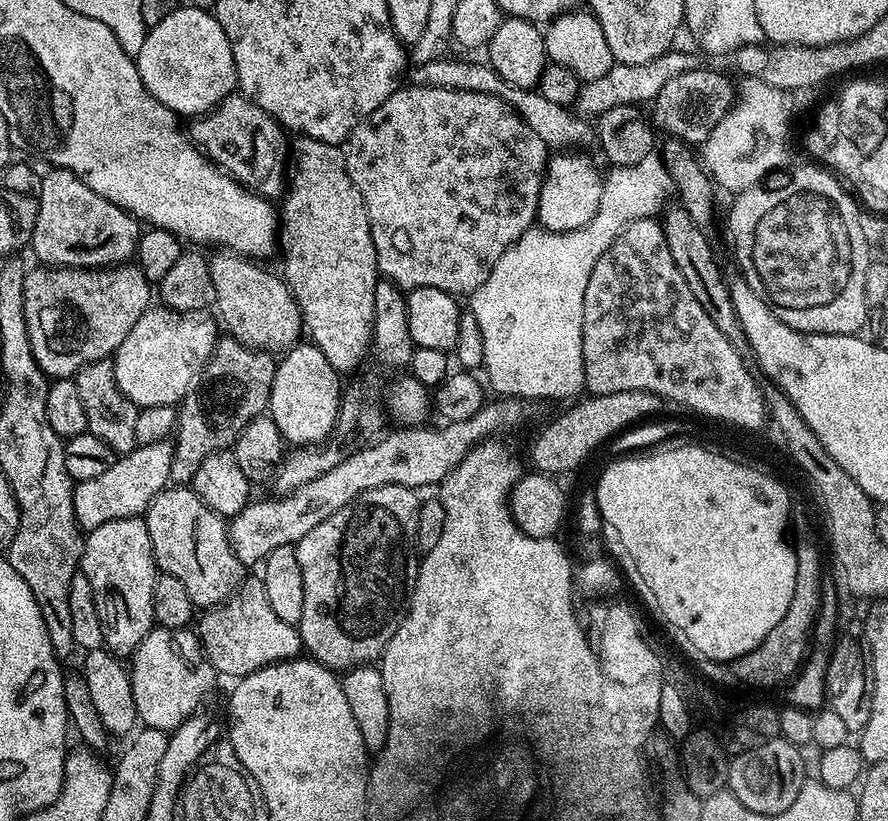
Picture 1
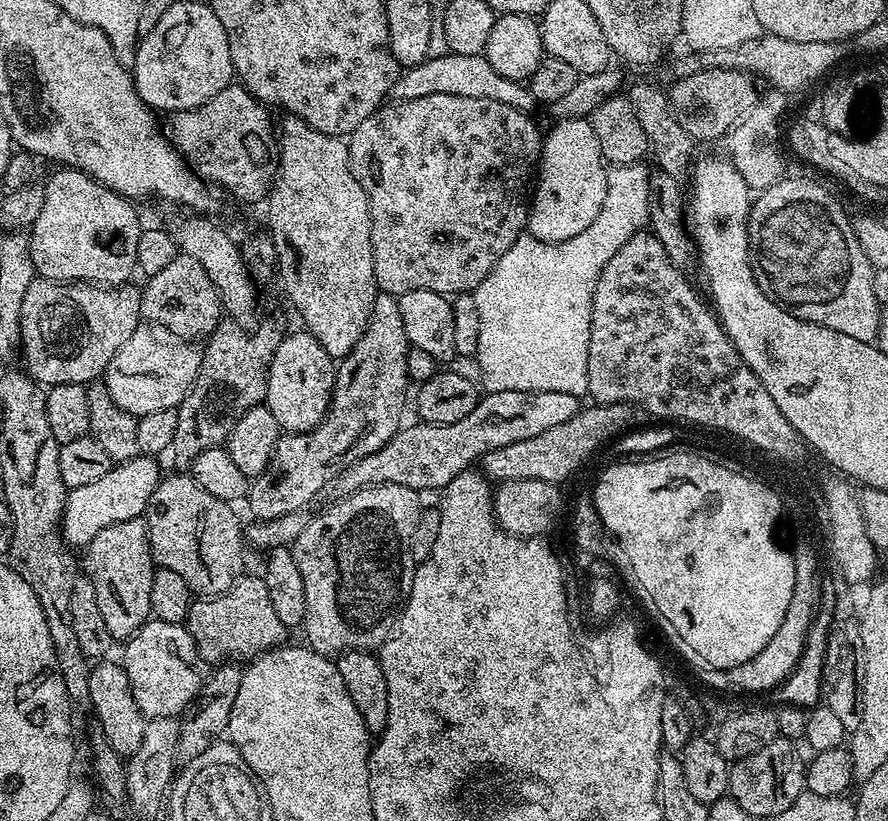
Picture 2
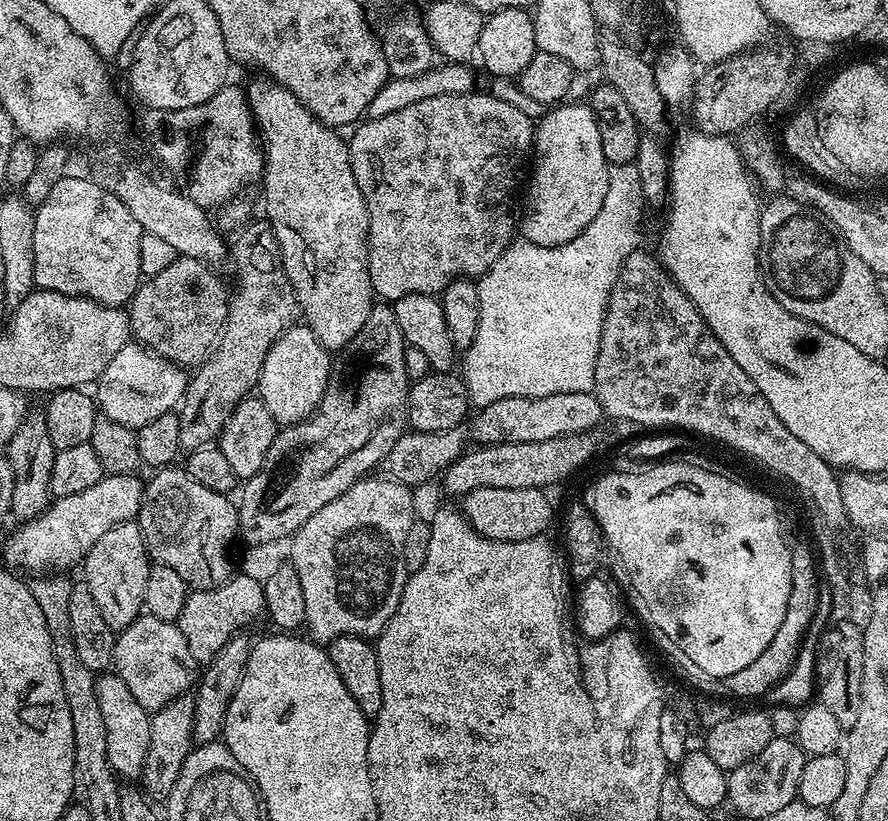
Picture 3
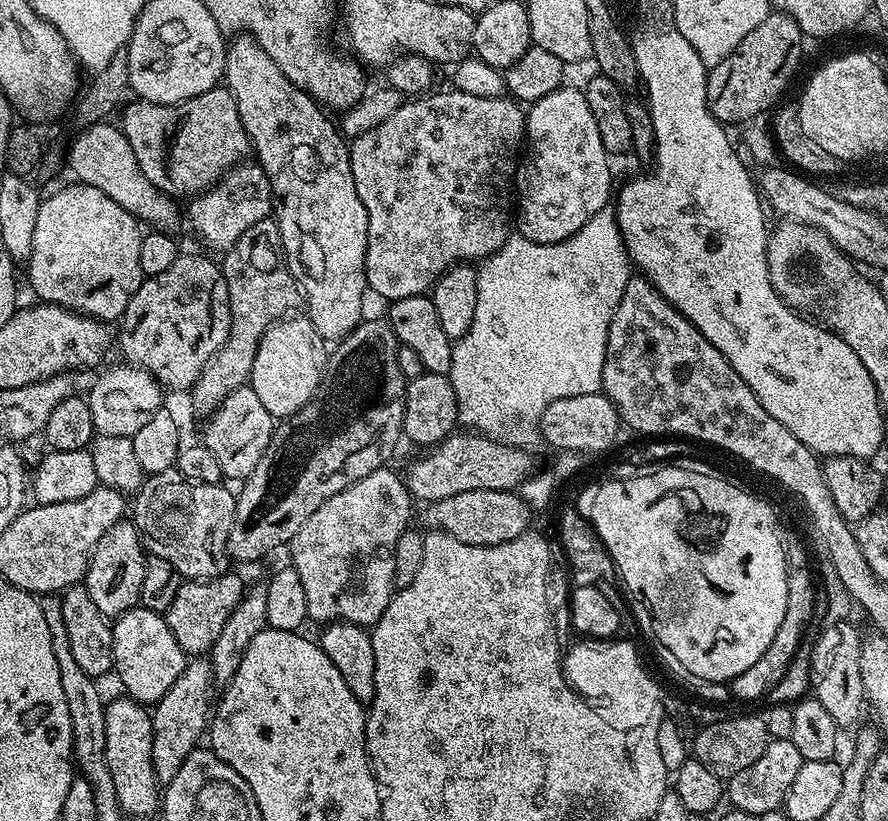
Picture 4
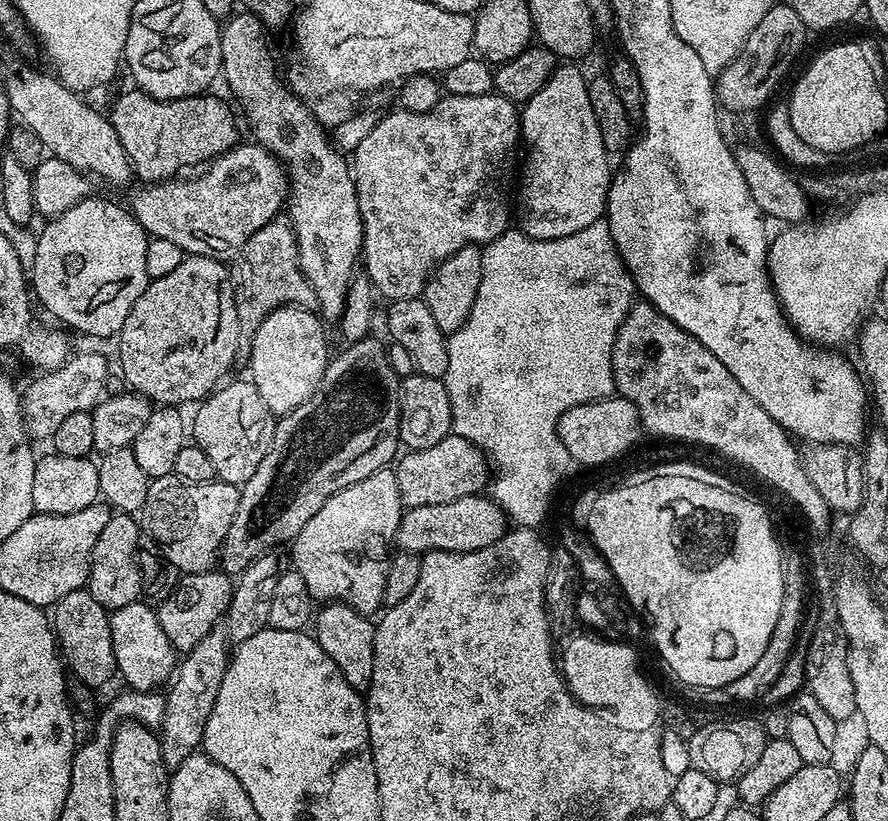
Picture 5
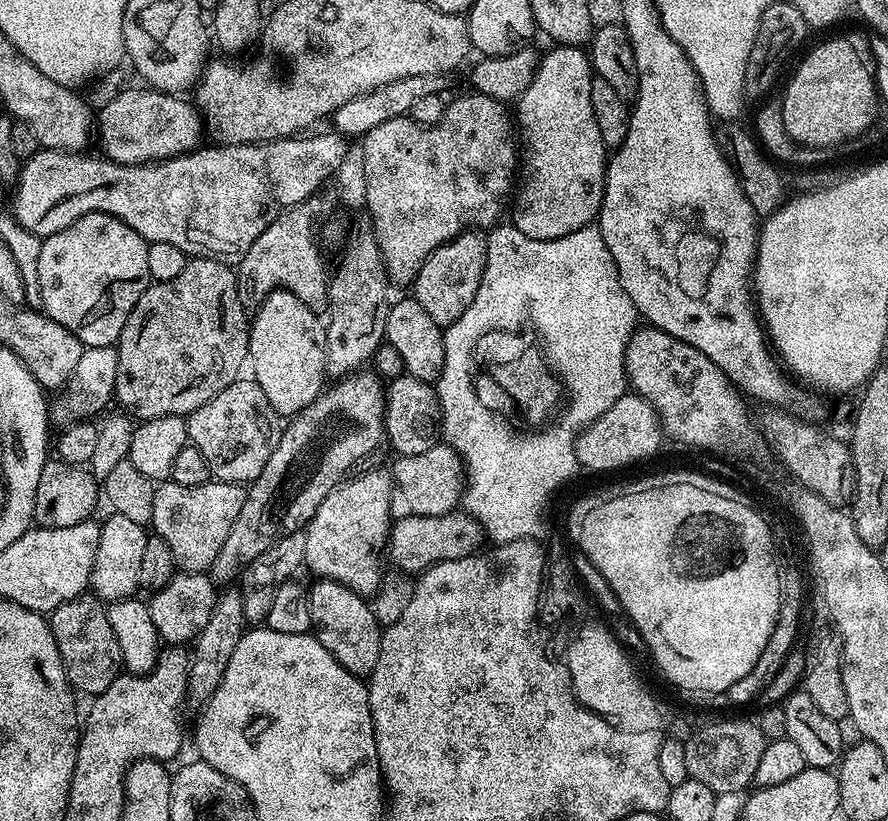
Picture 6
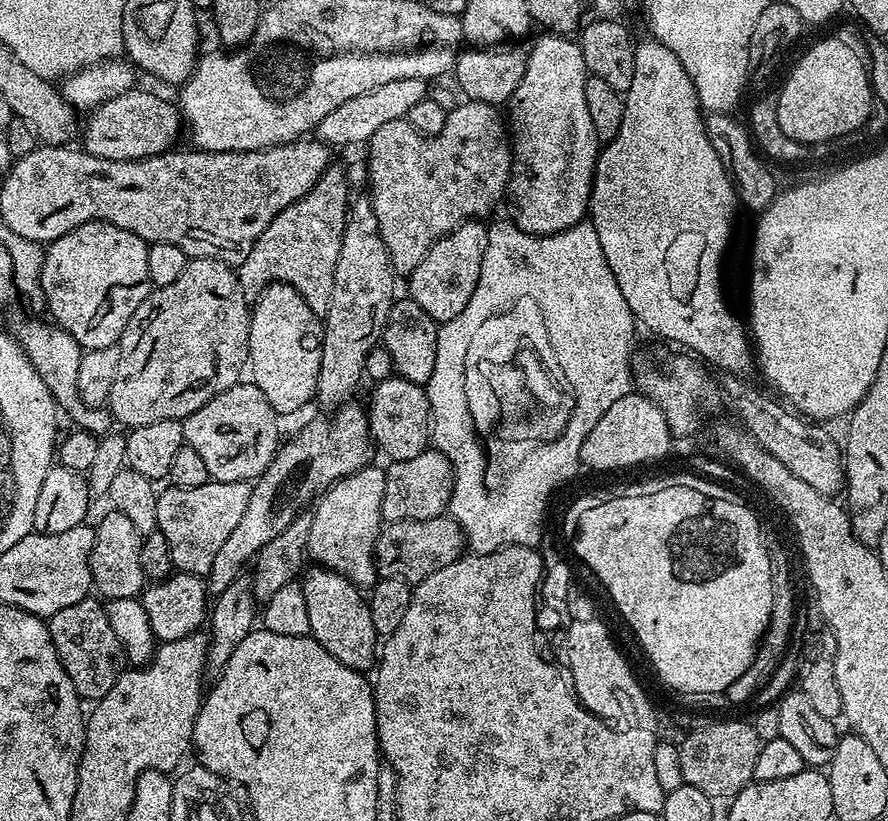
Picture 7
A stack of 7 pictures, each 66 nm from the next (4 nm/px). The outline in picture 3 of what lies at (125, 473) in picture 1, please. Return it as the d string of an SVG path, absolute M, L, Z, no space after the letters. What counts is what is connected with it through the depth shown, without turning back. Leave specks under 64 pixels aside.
M105 474L94 486L82 490L82 494L55 497L44 513L23 521L20 529L5 542L3 563L12 570L25 568L31 574L60 574L68 570L64 568L75 564L77 567L106 530L114 530L114 526L139 517L145 481L138 477Z

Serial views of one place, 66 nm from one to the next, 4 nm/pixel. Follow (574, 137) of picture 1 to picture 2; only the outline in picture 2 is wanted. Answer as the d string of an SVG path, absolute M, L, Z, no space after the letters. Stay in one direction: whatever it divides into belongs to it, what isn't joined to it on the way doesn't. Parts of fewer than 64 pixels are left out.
M448 51L444 57L428 58L418 66L405 68L394 82L390 96L393 101L398 101L426 98L426 94L458 94L458 98L490 98L494 102L502 102L506 106L514 106L514 110L527 113L531 113L537 107L534 94L528 88L527 83L502 78L502 74L498 74L498 70L494 70L494 66L490 66L490 62L482 54L458 54Z

